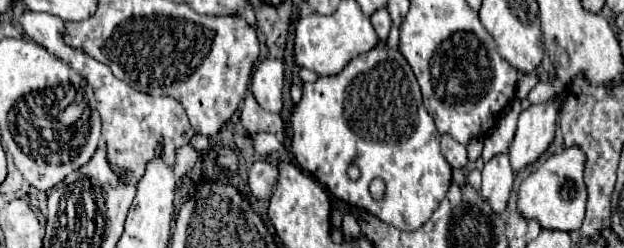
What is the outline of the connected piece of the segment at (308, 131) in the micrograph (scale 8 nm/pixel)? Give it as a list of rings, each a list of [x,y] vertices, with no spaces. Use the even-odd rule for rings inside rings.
[[[373,47],[349,61],[341,73],[319,77],[315,83],[303,83],[303,97],[289,117],[289,131],[291,151],[297,163],[323,183],[327,191],[401,231],[419,229],[435,213],[451,185],[451,165],[441,153],[441,135],[423,107],[417,79],[399,49]],[[349,165],[361,169],[357,181],[349,179]],[[373,179],[385,181],[385,195],[379,201],[369,193],[369,183]]]

